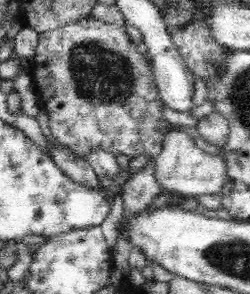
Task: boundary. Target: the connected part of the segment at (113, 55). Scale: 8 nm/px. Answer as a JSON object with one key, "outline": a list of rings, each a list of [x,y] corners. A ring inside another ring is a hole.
{"outline":[[[88,16],[58,29],[38,33],[37,43],[29,73],[58,143],[84,159],[91,148],[101,148],[114,156],[124,154],[130,159],[136,158],[137,154],[150,154],[155,159],[160,154],[165,134],[159,127],[167,123],[162,110],[166,105],[159,96],[152,67],[134,47],[124,27]]]}

